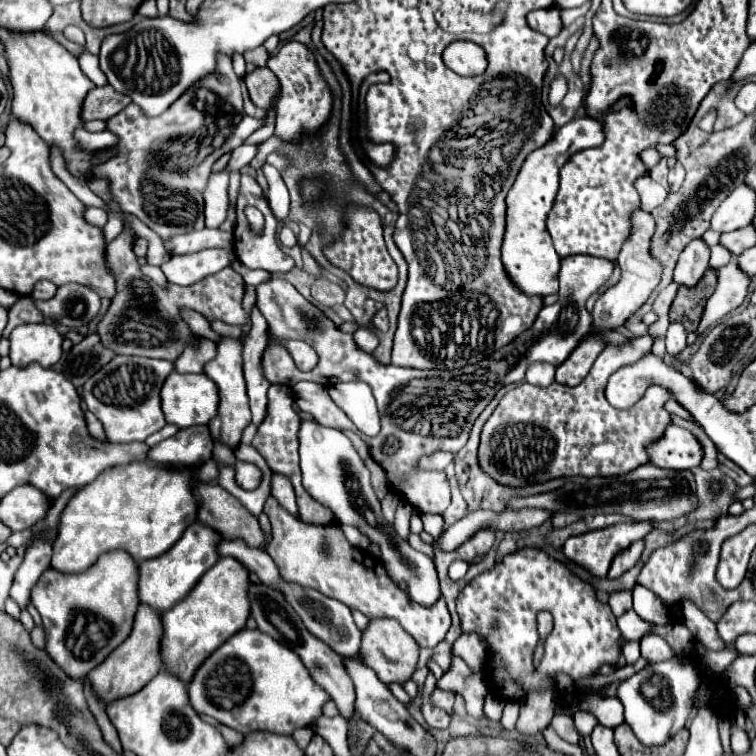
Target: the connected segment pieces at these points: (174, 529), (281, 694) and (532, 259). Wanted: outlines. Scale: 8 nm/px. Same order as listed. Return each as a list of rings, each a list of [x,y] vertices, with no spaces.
[[[130,463],[118,469],[106,469],[106,473],[102,473],[96,481],[78,489],[64,507],[58,523],[58,535],[54,541],[52,567],[60,573],[82,573],[92,567],[100,555],[118,549],[130,553],[136,563],[164,555],[182,537],[186,527],[196,521],[192,481],[196,479],[186,471],[146,463]]]
[[[242,629],[230,637],[226,645],[218,647],[216,653],[206,659],[206,665],[198,669],[198,675],[194,675],[194,681],[188,685],[188,693],[190,703],[198,713],[206,713],[216,721],[240,731],[242,735],[258,729],[268,729],[272,733],[292,733],[294,729],[308,727],[314,719],[322,717],[322,707],[330,701],[330,695],[312,681],[300,657],[260,629]]]
[[[592,117],[572,119],[570,123],[556,129],[544,147],[534,149],[526,157],[512,189],[508,191],[508,197],[506,197],[508,213],[506,213],[506,235],[502,243],[502,263],[504,263],[504,269],[510,281],[524,295],[544,297],[544,295],[558,293],[560,257],[556,255],[550,233],[546,229],[548,213],[558,195],[558,185],[560,185],[558,171],[570,159],[572,153],[578,153],[588,147],[598,147],[602,143],[604,143],[604,129],[596,119]]]

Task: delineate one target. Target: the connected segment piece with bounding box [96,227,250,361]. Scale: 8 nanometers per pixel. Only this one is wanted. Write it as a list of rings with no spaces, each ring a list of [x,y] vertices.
[[[124,227],[124,231],[106,247],[106,263],[116,279],[116,295],[112,297],[106,315],[98,321],[96,333],[110,351],[114,351],[116,355],[140,355],[176,361],[186,347],[194,347],[194,341],[202,339],[182,319],[180,309],[198,311],[208,321],[244,325],[244,333],[248,333],[250,321],[242,309],[244,279],[240,273],[236,273],[232,267],[226,267],[190,287],[180,287],[174,283],[160,287],[150,277],[142,275],[138,259],[132,251],[132,235],[134,231]]]

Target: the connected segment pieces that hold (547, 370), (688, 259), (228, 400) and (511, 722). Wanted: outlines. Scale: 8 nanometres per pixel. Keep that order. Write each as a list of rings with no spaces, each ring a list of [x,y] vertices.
[[[534,363],[526,371],[526,381],[538,387],[548,387],[554,381],[556,367],[550,363]]]
[[[700,239],[690,241],[680,253],[678,265],[674,269],[674,283],[692,289],[708,269],[708,259],[710,259],[710,249]]]
[[[224,337],[218,343],[218,355],[214,361],[210,361],[210,365],[206,365],[204,373],[218,383],[218,391],[220,391],[220,405],[218,405],[218,415],[214,417],[216,421],[210,421],[210,433],[214,443],[222,443],[230,449],[236,449],[242,437],[242,431],[250,425],[250,407],[248,407],[248,397],[246,397],[246,385],[244,385],[244,377],[242,377],[242,355],[240,355],[242,347],[238,339],[232,337]]]
[[[508,701],[503,709],[501,723],[505,730],[511,731],[515,729],[516,721],[518,720],[520,703],[516,701]]]

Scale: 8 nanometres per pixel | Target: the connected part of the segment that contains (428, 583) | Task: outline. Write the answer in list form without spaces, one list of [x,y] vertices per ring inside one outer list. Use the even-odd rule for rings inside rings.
[[[302,419],[298,439],[300,439],[300,469],[302,469],[304,489],[316,501],[330,507],[340,525],[354,525],[356,529],[360,529],[360,533],[366,533],[368,537],[372,537],[374,543],[378,543],[382,547],[384,567],[388,569],[390,577],[394,577],[394,581],[398,581],[398,585],[402,585],[414,597],[414,601],[418,601],[422,605],[434,605],[434,601],[438,599],[438,593],[440,593],[436,567],[430,557],[412,549],[406,541],[402,541],[392,531],[392,527],[386,525],[386,521],[380,513],[380,501],[370,483],[370,471],[366,469],[364,459],[358,455],[352,441],[340,429],[324,427],[312,419]],[[348,477],[352,477],[356,481],[358,489],[354,489],[354,491],[346,489]]]

